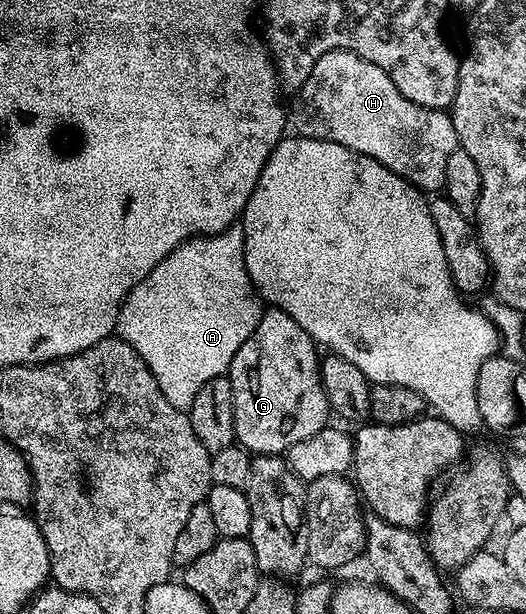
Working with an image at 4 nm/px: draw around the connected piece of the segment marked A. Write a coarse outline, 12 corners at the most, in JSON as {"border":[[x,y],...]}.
{"border":[[242,227],[173,249],[117,335],[190,409],[253,334]]}

